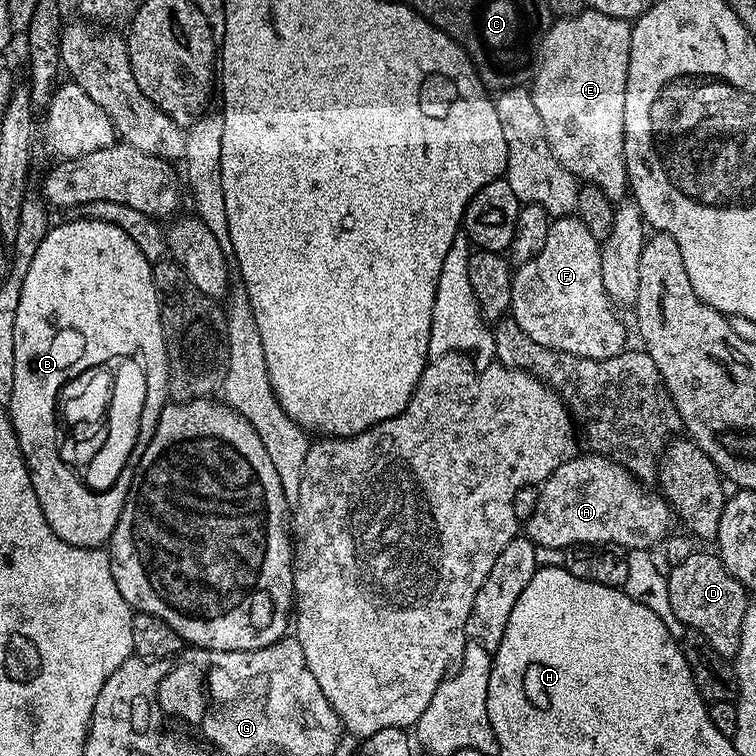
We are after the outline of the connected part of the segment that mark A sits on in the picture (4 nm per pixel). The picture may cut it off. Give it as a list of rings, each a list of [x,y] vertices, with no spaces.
[[[577,454],[572,459],[560,464],[548,475],[547,480],[539,485],[538,502],[534,514],[526,522],[526,535],[538,547],[558,547],[566,549],[571,544],[616,544],[619,548],[655,549],[655,544],[663,545],[666,537],[673,531],[674,513],[663,495],[655,491],[647,492],[645,485],[627,472],[618,462],[609,456],[595,454]]]

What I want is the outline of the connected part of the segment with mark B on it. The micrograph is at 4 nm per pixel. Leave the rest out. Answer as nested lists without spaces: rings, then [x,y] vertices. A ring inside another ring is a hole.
[[[83,219],[72,220],[69,224],[60,224],[57,228],[56,225],[49,227],[48,233],[45,234],[41,244],[38,246],[37,254],[35,254],[33,261],[30,262],[25,282],[22,284],[17,317],[14,321],[14,392],[10,405],[10,415],[12,425],[16,431],[16,437],[20,443],[20,449],[24,455],[24,465],[28,467],[28,473],[32,479],[32,489],[42,506],[42,514],[46,518],[50,530],[54,530],[54,534],[58,534],[58,538],[62,538],[67,544],[73,544],[79,548],[98,548],[109,543],[112,531],[118,526],[119,516],[123,512],[125,502],[127,502],[128,492],[132,489],[132,481],[135,478],[136,468],[139,466],[142,454],[154,434],[156,423],[160,417],[160,411],[163,410],[166,401],[169,399],[168,355],[166,354],[166,342],[164,341],[164,331],[162,330],[162,322],[160,321],[160,299],[156,293],[154,278],[152,277],[153,264],[148,261],[146,254],[142,254],[142,250],[138,250],[136,243],[124,231],[118,230],[118,226],[102,222],[101,220]],[[144,364],[148,364],[148,384],[150,384],[150,388],[144,386],[144,382],[142,382],[144,378],[140,376],[140,372],[144,372]],[[92,376],[118,376],[118,384],[116,384],[116,392],[114,392],[114,400],[112,400],[112,412],[110,412],[110,426],[116,428],[116,430],[120,430],[120,428],[134,430],[136,428],[134,446],[132,446],[134,450],[132,450],[132,454],[126,460],[126,468],[130,468],[130,470],[122,472],[120,482],[116,484],[116,488],[110,494],[104,494],[104,490],[110,490],[110,488],[96,488],[96,486],[90,486],[90,482],[86,482],[86,486],[80,488],[76,484],[76,480],[70,476],[70,472],[60,464],[60,460],[58,460],[58,456],[54,452],[54,442],[52,442],[52,436],[54,436],[54,428],[52,428],[52,398],[54,398],[54,394],[62,386],[70,386],[70,378],[92,378]]]

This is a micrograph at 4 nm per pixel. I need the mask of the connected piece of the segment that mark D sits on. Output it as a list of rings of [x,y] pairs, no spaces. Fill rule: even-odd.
[[[693,551],[686,560],[673,565],[667,573],[670,606],[687,629],[695,630],[707,639],[723,657],[733,659],[740,645],[742,618],[748,608],[747,588],[725,568],[719,555]]]

